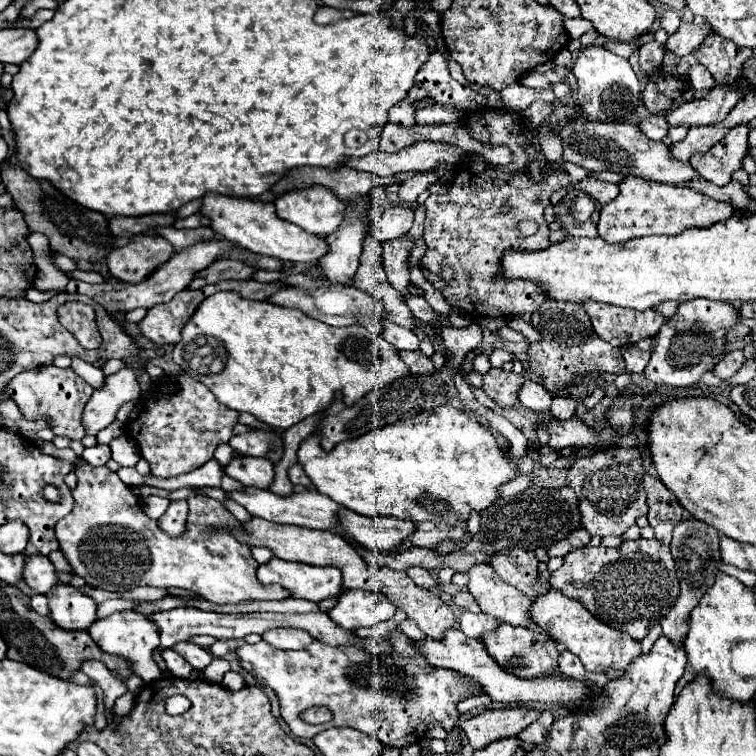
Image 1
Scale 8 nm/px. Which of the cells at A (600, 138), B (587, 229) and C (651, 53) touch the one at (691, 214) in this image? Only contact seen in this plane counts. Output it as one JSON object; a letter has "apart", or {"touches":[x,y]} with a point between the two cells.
{"A":{"touches":[655,180]},"B":{"touches":[598,221]},"C":"apart"}

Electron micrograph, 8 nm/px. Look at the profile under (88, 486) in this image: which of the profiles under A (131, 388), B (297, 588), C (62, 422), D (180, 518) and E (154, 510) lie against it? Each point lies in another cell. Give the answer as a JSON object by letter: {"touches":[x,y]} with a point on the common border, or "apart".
{"A":"apart","B":{"touches":[271,584]},"C":"apart","D":{"touches":[185,525]},"E":{"touches":[145,513]}}

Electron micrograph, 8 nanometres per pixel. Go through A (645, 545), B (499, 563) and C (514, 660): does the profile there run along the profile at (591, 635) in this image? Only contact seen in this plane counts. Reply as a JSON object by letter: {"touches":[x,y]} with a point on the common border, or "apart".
{"A":{"touches":[594,615]},"B":{"touches":[541,594]},"C":{"touches":[555,642]}}

